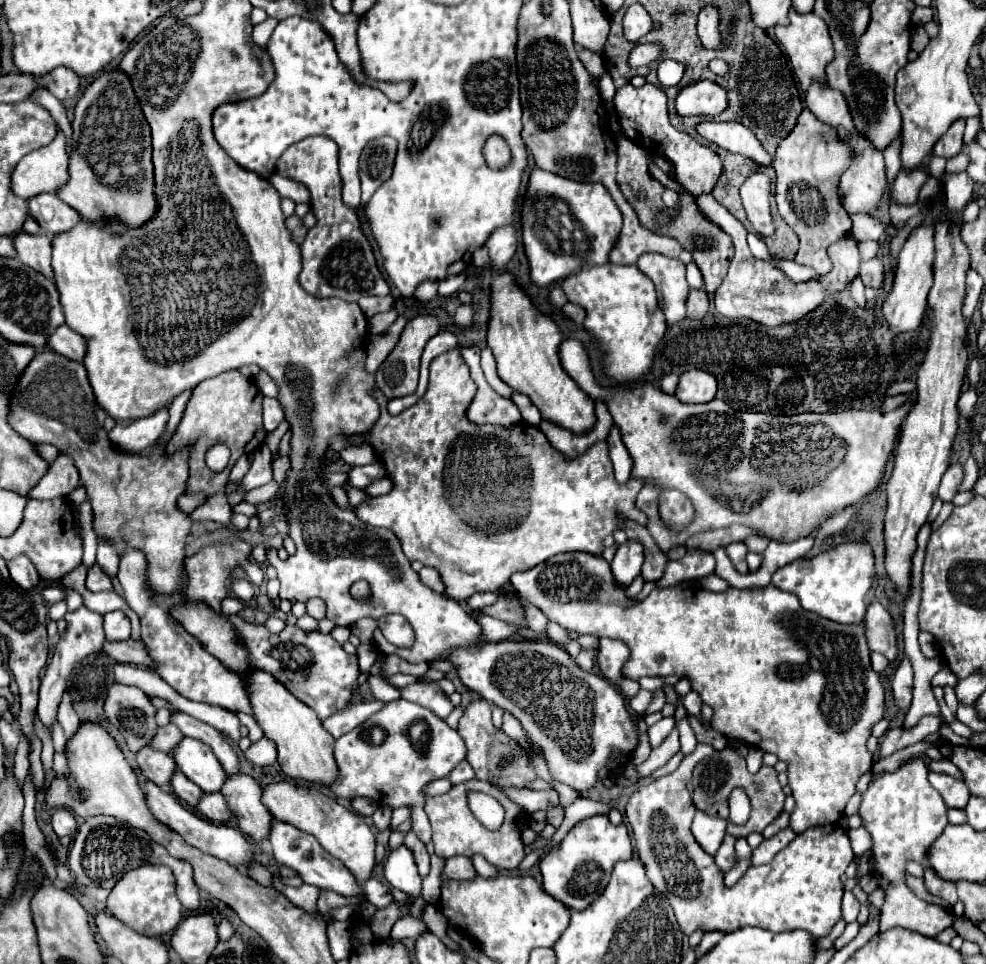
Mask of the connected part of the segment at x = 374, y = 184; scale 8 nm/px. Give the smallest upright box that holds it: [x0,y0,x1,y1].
[360,142,398,206]

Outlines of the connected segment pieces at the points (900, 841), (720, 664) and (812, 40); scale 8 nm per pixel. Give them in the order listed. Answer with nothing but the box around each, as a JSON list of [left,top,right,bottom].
[[860,758,954,936],[510,552,884,832],[774,8,834,90]]

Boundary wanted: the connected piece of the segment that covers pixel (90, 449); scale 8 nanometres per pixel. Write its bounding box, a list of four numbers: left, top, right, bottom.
[10,350,192,594]

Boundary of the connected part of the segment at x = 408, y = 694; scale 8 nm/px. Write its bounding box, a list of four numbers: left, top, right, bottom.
[400,682,454,718]

